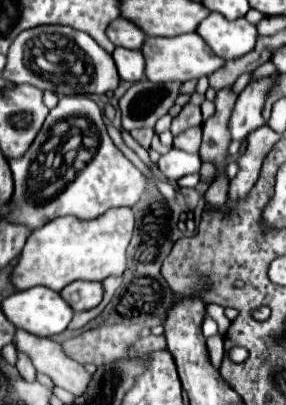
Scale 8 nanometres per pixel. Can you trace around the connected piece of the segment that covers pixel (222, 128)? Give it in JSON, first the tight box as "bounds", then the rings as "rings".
{"bounds":[200,89,236,171],"rings":[[[222,89],[220,93],[216,93],[216,101],[214,101],[216,113],[202,125],[200,157],[202,161],[214,161],[218,171],[224,171],[224,159],[228,155],[226,153],[230,145],[228,119],[234,103],[236,103],[236,95],[230,89]]]}

